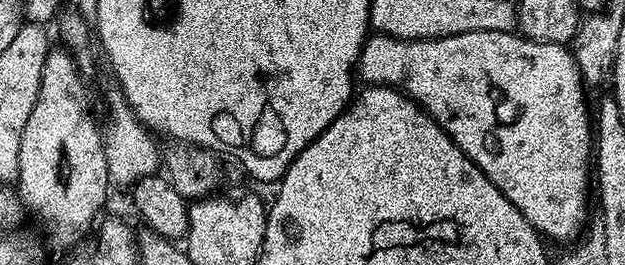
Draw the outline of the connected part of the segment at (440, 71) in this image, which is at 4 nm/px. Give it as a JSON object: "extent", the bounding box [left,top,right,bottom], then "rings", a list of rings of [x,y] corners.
{"extent":[356,31,592,245],"rings":[[[514,31],[466,32],[454,36],[441,36],[439,39],[398,39],[396,36],[374,33],[362,46],[362,56],[358,58],[356,71],[361,82],[363,79],[363,84],[396,87],[405,91],[426,114],[438,122],[444,133],[448,133],[448,137],[452,137],[454,144],[490,178],[492,185],[496,185],[496,189],[500,189],[500,193],[504,193],[504,197],[508,197],[508,201],[512,201],[512,205],[516,205],[516,209],[524,213],[526,220],[537,229],[539,235],[547,240],[555,239],[558,243],[566,243],[562,245],[570,245],[583,234],[588,223],[586,202],[592,199],[592,111],[591,108],[590,111],[586,108],[587,88],[584,86],[578,62],[574,59],[573,50],[569,46],[528,39],[525,35]]]}

